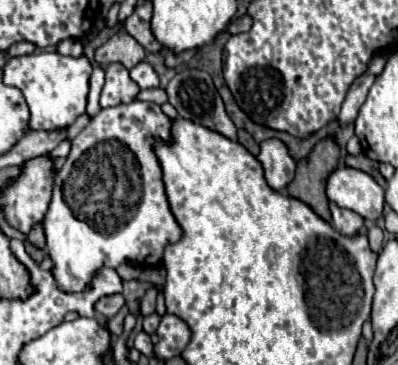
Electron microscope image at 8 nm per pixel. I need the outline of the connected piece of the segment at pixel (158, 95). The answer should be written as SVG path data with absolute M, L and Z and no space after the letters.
M162 87L140 91L140 93L138 93L138 99L140 99L140 101L152 101L152 103L158 103L158 105L162 105L162 103L166 103L166 101L168 101L166 91L164 91Z

